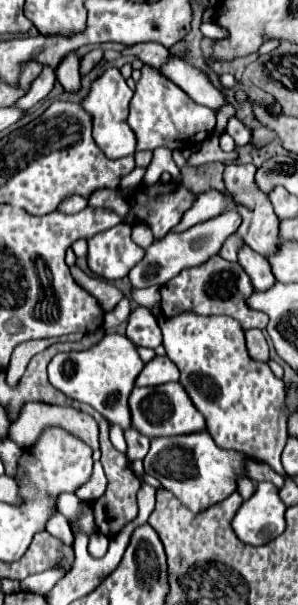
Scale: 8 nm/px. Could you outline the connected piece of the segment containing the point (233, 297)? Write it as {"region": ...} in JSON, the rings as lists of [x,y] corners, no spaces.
{"region":[[[212,256],[206,264],[196,266],[196,268],[186,268],[182,270],[176,278],[166,282],[160,288],[160,308],[166,318],[172,318],[182,312],[194,312],[200,316],[214,316],[214,314],[224,314],[240,322],[242,330],[250,328],[260,328],[264,330],[268,324],[268,316],[264,312],[256,312],[248,308],[246,298],[254,292],[252,282],[244,268],[238,266],[238,262],[228,262],[220,256]]]}

